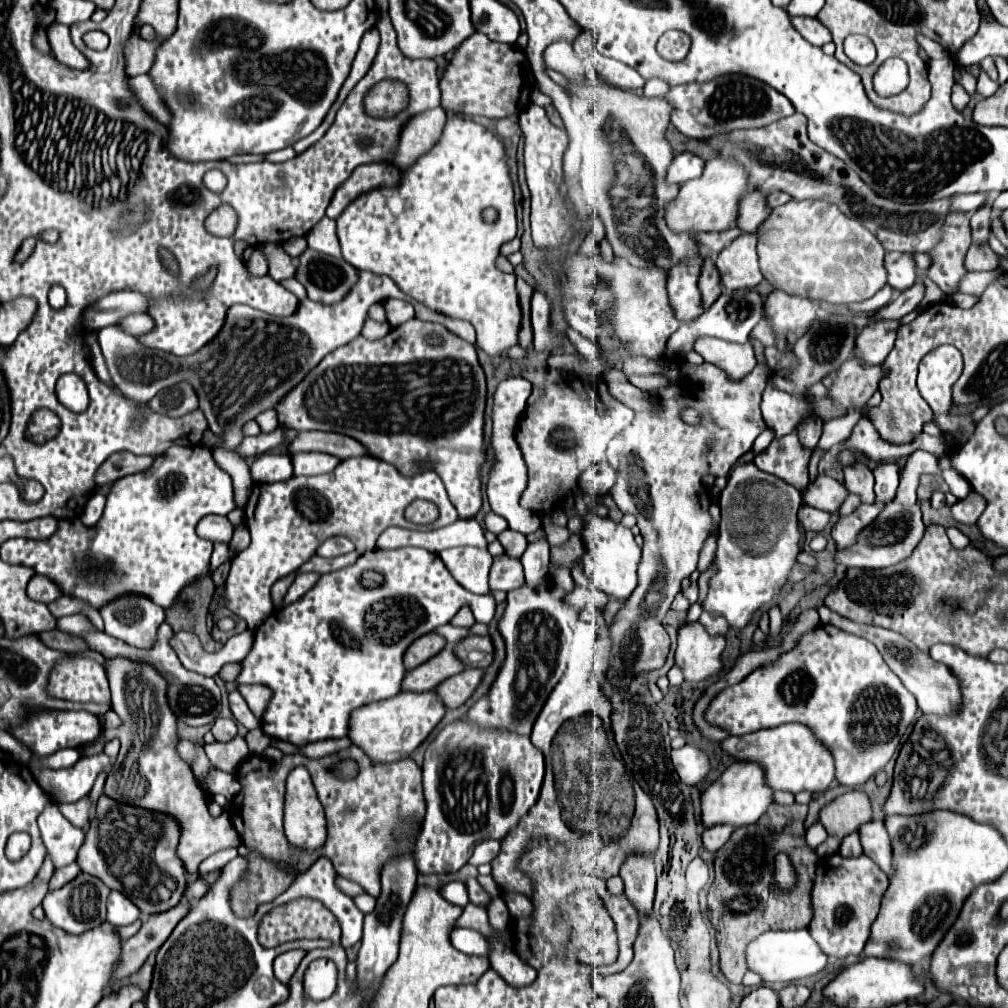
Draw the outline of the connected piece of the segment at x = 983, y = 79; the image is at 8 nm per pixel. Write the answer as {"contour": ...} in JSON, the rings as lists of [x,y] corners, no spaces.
{"contour":[[[981,68],[981,70],[979,70],[979,78],[977,78],[977,94],[983,96],[983,98],[989,98],[989,96],[995,94],[997,88],[999,88],[999,84],[993,82],[993,80],[985,74],[985,70]]]}

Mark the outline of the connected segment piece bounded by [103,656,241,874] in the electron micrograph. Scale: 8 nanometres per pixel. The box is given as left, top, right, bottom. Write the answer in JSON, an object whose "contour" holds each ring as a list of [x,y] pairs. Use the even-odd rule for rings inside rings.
{"contour":[[[105,658],[105,672],[109,678],[109,688],[111,688],[111,696],[113,696],[113,710],[121,716],[123,724],[121,728],[115,730],[115,736],[121,740],[121,750],[117,756],[117,762],[113,764],[113,770],[107,774],[105,780],[105,788],[103,794],[117,800],[117,802],[125,802],[131,806],[141,806],[147,810],[155,810],[155,812],[167,812],[171,816],[177,818],[177,822],[181,822],[181,842],[177,848],[177,854],[181,856],[181,860],[185,862],[185,868],[189,874],[197,872],[197,866],[201,864],[201,860],[205,860],[207,856],[215,854],[217,850],[229,848],[229,846],[239,846],[241,838],[237,834],[237,830],[233,828],[231,816],[224,811],[219,818],[213,818],[207,810],[207,802],[201,794],[201,790],[197,788],[193,774],[187,766],[187,762],[183,762],[175,750],[177,744],[177,726],[175,726],[175,716],[173,710],[169,708],[167,702],[167,680],[161,676],[161,672],[149,664],[149,662],[133,662],[129,658]]]}

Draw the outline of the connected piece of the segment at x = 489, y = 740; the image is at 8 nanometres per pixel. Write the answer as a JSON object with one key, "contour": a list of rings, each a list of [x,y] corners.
{"contour":[[[457,720],[453,724],[447,724],[439,736],[429,744],[427,752],[425,752],[425,764],[423,764],[423,788],[425,788],[425,802],[427,802],[427,814],[423,818],[423,826],[421,826],[421,834],[417,840],[417,848],[415,848],[415,864],[419,868],[421,874],[453,874],[457,870],[461,870],[467,860],[473,854],[475,844],[483,842],[483,840],[503,840],[519,822],[521,818],[537,804],[539,792],[541,792],[541,782],[543,782],[543,772],[545,772],[545,764],[543,764],[543,754],[531,744],[529,738],[525,736],[517,736],[511,732],[481,732],[471,724],[465,724],[465,720]]]}

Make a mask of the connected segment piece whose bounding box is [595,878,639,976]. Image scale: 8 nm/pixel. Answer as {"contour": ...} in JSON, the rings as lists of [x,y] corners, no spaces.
{"contour":[[[597,878],[595,888],[597,888],[605,908],[609,910],[609,916],[613,916],[615,930],[617,930],[617,936],[619,936],[619,950],[623,950],[623,954],[619,954],[613,964],[597,968],[599,974],[607,976],[607,974],[615,974],[615,972],[625,970],[631,964],[631,960],[633,960],[633,940],[637,938],[637,930],[639,930],[639,922],[637,922],[639,916],[637,916],[637,910],[625,898],[625,894],[621,894],[621,896],[607,894],[605,880]]]}

